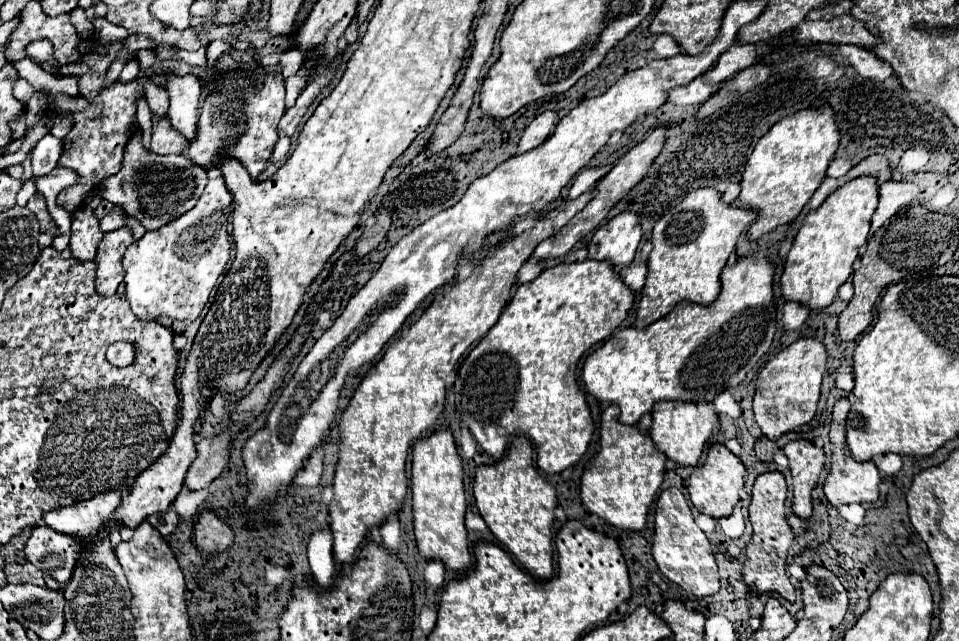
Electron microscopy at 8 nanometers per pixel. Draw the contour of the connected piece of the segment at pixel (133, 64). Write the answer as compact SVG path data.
M129 60L129 62L125 64L121 76L119 76L119 82L131 82L131 80L135 80L137 72L139 72L139 62L137 62L137 60Z

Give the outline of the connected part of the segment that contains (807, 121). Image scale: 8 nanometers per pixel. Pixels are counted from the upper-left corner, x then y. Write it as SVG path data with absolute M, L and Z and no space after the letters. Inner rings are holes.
M831 106L817 110L799 110L771 126L771 130L757 142L741 180L739 202L757 210L757 220L749 228L749 240L773 232L779 226L791 224L801 208L811 200L813 192L825 178L827 166L839 146L839 132Z

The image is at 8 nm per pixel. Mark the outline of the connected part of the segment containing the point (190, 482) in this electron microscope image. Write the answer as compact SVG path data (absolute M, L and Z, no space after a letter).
M227 432L215 438L199 438L195 448L197 448L197 458L193 460L191 468L187 470L183 488L189 490L201 490L205 488L211 480L215 480L221 470L225 468L227 460L229 460L229 442L231 436L227 436Z

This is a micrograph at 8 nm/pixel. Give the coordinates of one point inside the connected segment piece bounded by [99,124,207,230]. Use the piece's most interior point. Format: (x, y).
(153, 189)

